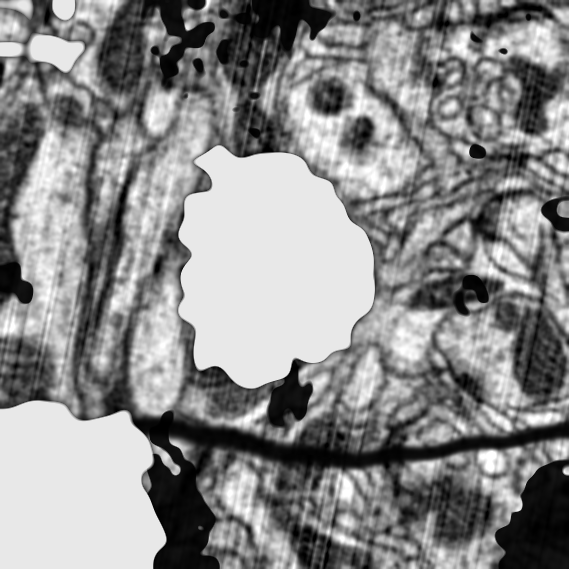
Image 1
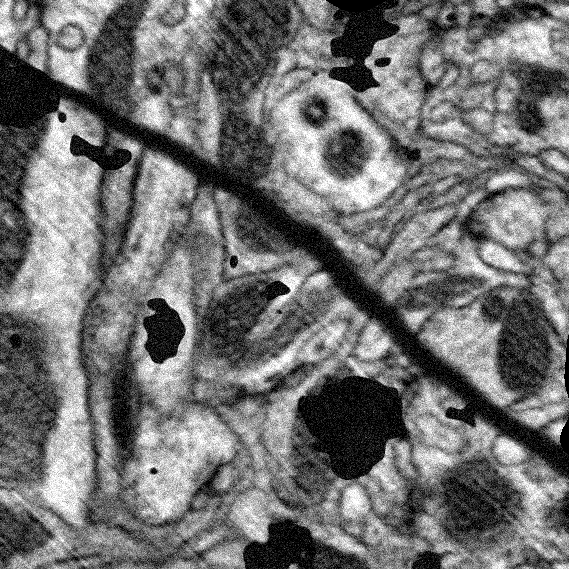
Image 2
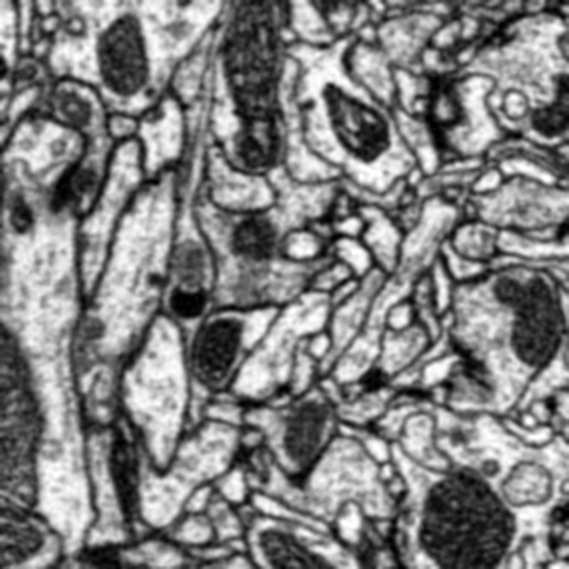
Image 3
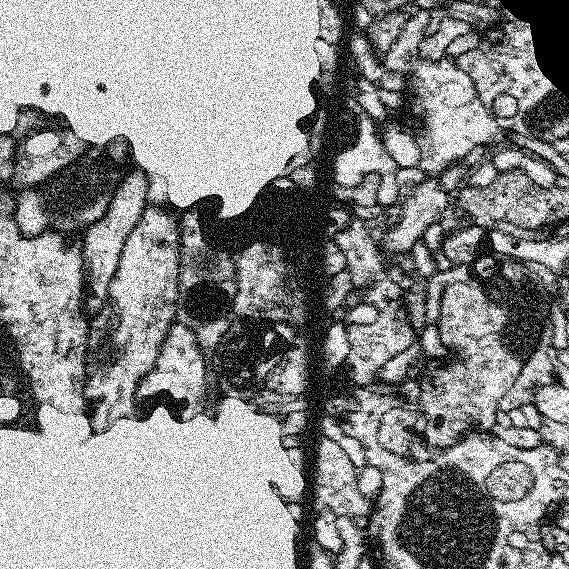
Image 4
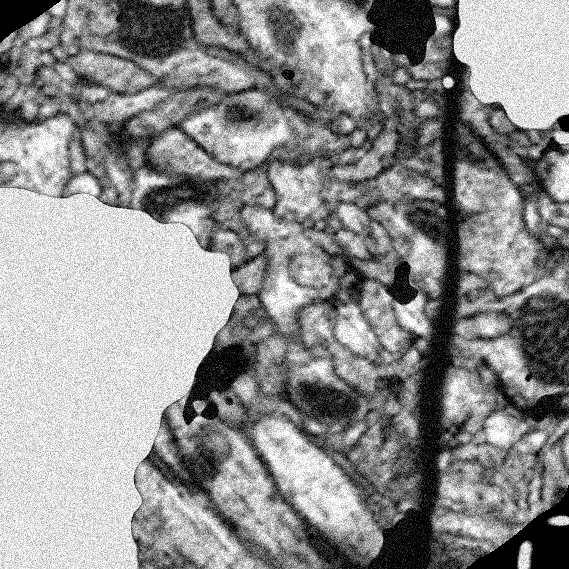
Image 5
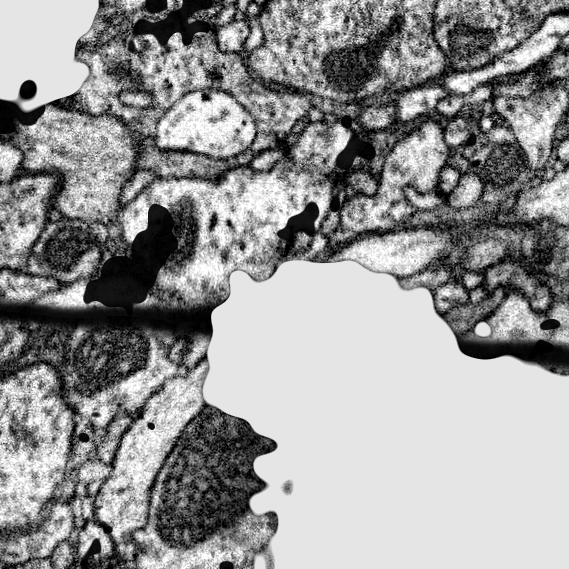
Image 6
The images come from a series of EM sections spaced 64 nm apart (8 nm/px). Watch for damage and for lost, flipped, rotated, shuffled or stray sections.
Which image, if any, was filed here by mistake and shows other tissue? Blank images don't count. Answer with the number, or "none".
6

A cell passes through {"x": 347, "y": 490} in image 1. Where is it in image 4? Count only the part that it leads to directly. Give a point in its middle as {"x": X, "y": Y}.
{"x": 328, "y": 537}

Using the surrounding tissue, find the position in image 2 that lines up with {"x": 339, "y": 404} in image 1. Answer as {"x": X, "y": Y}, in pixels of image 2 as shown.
{"x": 353, "y": 357}

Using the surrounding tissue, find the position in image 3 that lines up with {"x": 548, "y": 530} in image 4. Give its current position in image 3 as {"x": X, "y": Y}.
{"x": 560, "y": 531}

